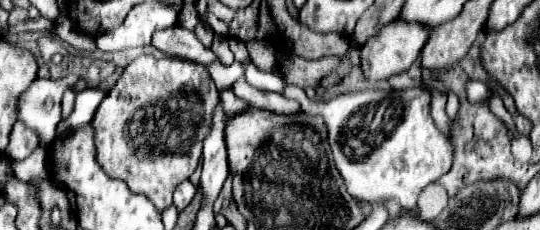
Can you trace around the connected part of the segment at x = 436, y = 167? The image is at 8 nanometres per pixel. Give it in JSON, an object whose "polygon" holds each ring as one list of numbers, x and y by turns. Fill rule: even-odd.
{"polygon":[[232,38,230,50,234,52,236,61,245,64,245,79,249,85,259,90,282,92,286,98,298,100,304,112,324,118,336,168,342,174,346,190,352,198,370,204,386,204,390,200,396,200,404,212,412,212,422,188,430,182,436,182,444,172,450,170,452,144,436,128,430,116,430,94,426,90,366,90,336,96,326,104,316,104,306,96,302,88,286,84,286,80,254,66,249,60,244,42],[346,126,364,130,360,136,346,138]]}

